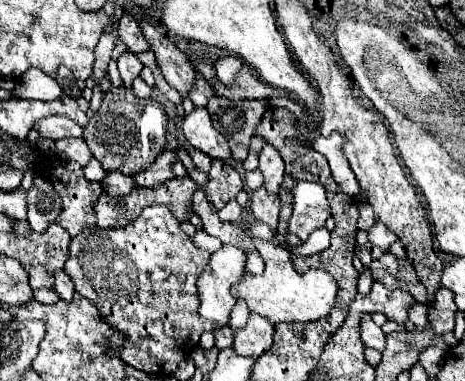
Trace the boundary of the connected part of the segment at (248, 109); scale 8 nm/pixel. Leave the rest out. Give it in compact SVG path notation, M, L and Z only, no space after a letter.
M216 96L208 102L206 110L214 122L214 128L226 136L230 144L232 158L244 162L250 148L250 138L256 134L256 128L268 108L268 100L228 100Z

